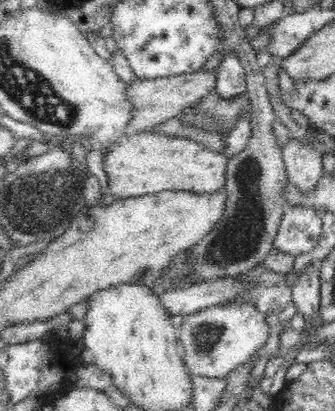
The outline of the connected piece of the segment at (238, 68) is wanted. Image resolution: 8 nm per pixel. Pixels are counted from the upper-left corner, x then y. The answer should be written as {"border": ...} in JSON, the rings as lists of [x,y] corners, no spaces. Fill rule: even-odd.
{"border":[[[233,52],[228,53],[217,68],[218,76],[215,91],[218,96],[232,100],[232,97],[247,94],[245,69]]]}

